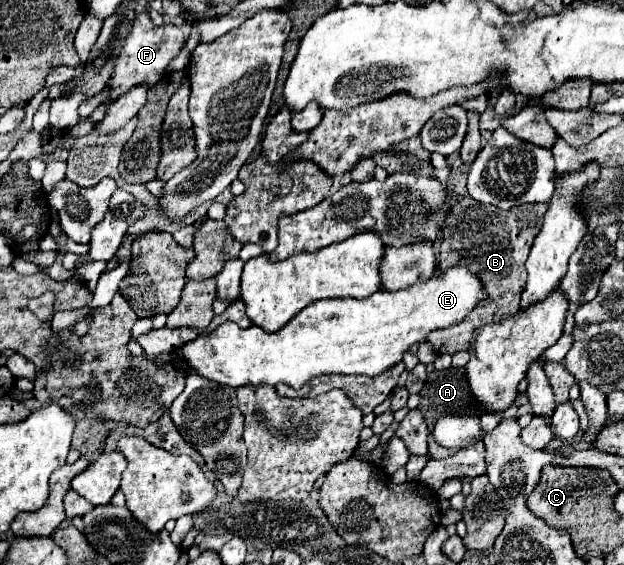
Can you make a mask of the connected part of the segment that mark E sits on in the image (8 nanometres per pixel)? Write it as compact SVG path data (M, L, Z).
M448 268L430 280L416 282L412 288L406 290L378 290L368 298L334 298L334 300L316 300L298 312L284 328L278 332L266 332L258 326L238 328L236 322L224 322L208 336L198 336L196 340L184 344L178 352L180 356L194 368L200 376L214 380L218 384L226 384L232 388L238 386L276 386L280 382L290 384L292 388L302 388L308 380L322 376L322 374L364 374L364 376L378 376L390 366L398 364L404 352L414 344L426 338L426 334L434 328L444 328L450 324L460 322L470 308L484 298L484 290L480 290L480 280L476 282L474 276L466 268Z

